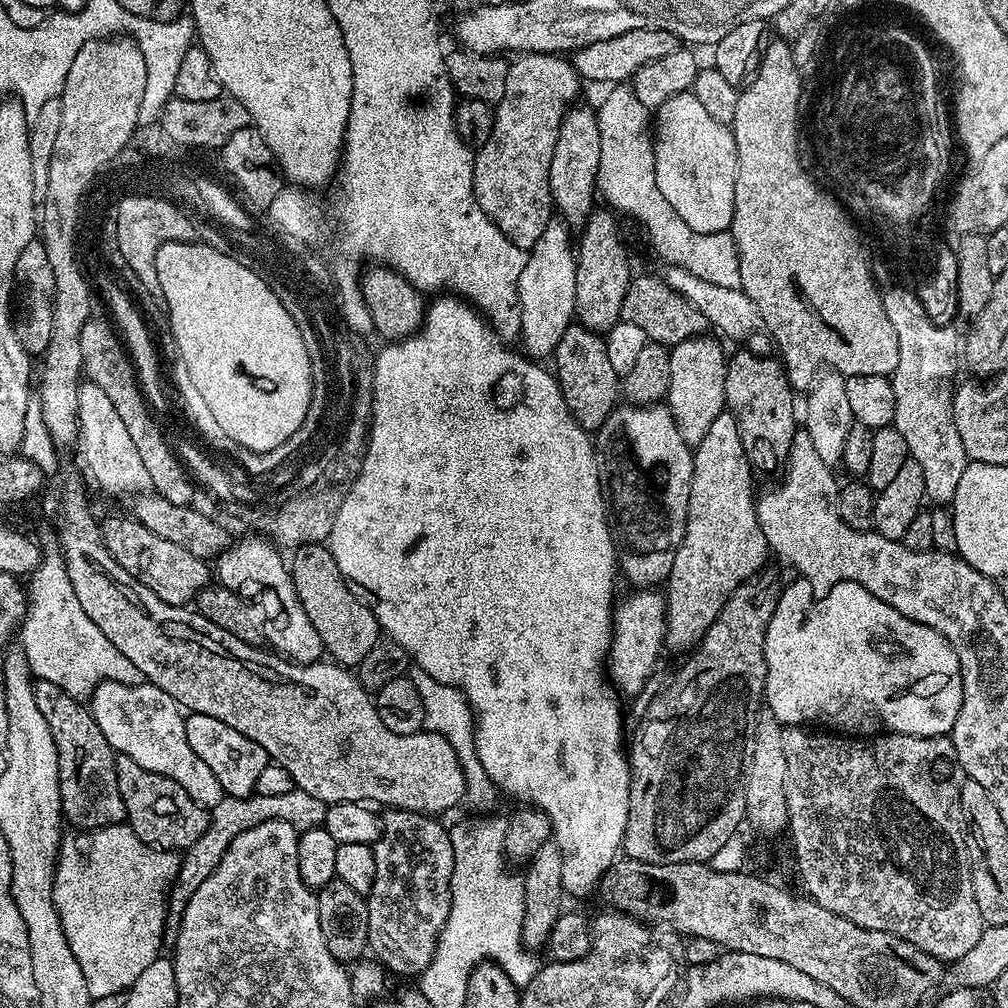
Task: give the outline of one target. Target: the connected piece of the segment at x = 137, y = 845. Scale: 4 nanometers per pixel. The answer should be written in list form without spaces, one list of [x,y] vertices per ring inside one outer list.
[[[127,823],[107,824],[87,834],[65,835],[60,842],[54,878],[54,906],[66,930],[66,942],[82,966],[86,990],[93,1000],[127,993],[142,970],[161,955],[160,943],[166,940],[164,917],[168,915],[168,894],[180,869],[181,857],[175,851],[142,844]]]

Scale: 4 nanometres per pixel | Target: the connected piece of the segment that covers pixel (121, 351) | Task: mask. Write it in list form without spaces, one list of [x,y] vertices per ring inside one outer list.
[[[88,318],[82,326],[82,354],[84,355],[83,375],[87,383],[106,390],[110,402],[114,405],[114,410],[118,410],[119,416],[122,417],[130,439],[133,440],[145,469],[150,474],[150,482],[155,495],[166,498],[166,502],[174,502],[174,506],[191,505],[195,501],[192,499],[195,498],[196,492],[198,493],[197,485],[190,479],[189,472],[178,458],[172,460],[164,444],[158,442],[158,430],[161,425],[152,417],[153,409],[140,388],[136,368],[125,347],[121,333],[111,323],[108,325],[104,320]]]

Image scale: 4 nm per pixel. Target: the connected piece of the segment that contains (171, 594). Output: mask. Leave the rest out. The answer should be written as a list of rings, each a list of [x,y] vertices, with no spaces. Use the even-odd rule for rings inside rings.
[[[131,515],[108,516],[100,524],[100,537],[104,540],[106,550],[130,574],[130,578],[138,578],[142,586],[154,590],[158,598],[167,604],[188,606],[196,599],[196,595],[210,583],[210,568],[203,560],[199,560],[190,550],[182,550],[175,542],[166,542],[166,538],[158,538],[146,526],[142,526]]]

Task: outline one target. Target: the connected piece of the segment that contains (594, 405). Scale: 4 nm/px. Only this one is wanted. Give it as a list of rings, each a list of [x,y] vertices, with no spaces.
[[[573,322],[560,335],[554,353],[554,375],[566,398],[566,406],[585,430],[599,430],[612,409],[617,407],[619,400],[616,399],[621,399],[622,396],[622,378],[610,363],[604,341],[605,337],[601,333],[591,332],[579,322]]]

